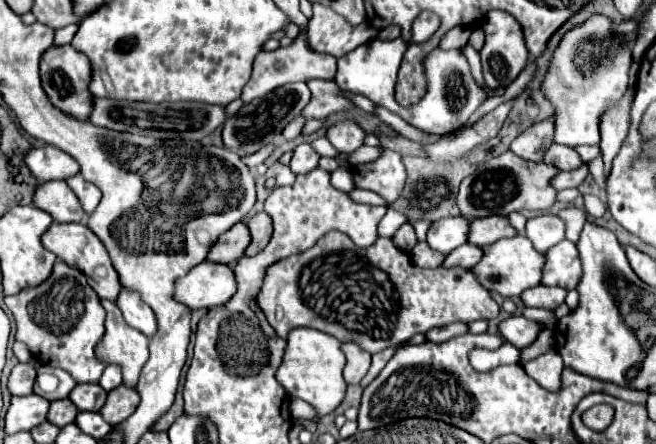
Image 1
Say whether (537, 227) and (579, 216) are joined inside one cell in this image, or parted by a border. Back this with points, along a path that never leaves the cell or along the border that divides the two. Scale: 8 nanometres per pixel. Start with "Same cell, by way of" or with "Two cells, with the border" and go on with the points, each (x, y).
Two cells, with the border (555, 212), (565, 222), (566, 238)

